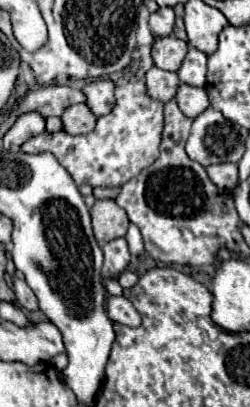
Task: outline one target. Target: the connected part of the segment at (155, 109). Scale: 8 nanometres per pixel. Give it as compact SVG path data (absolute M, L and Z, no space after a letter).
M144 80L126 82L116 86L116 104L112 112L100 116L96 128L90 134L72 136L68 132L42 132L38 136L28 138L28 142L24 142L20 150L28 154L46 150L52 152L78 186L122 186L126 180L136 176L140 170L144 170L158 158L160 134L164 126L162 110L162 102L146 96Z

